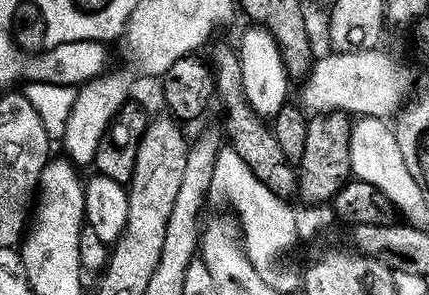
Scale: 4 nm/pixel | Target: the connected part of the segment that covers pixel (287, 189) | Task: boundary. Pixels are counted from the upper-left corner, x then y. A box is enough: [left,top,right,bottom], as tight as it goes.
[209,45,297,199]

